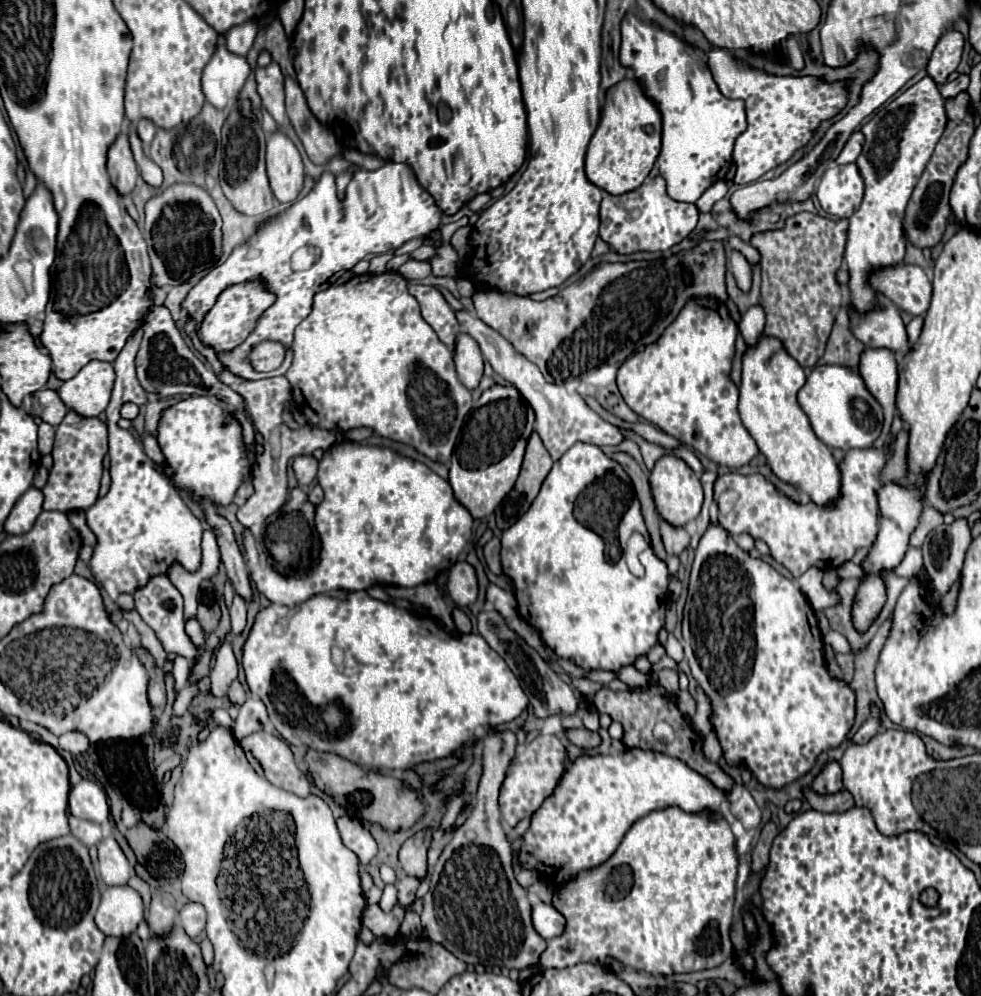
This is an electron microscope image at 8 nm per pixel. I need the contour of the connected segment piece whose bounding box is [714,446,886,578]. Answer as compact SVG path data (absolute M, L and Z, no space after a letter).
M886 446L880 450L848 450L844 460L838 464L840 466L840 478L842 478L842 494L838 494L838 502L830 502L830 506L816 506L814 502L800 504L794 502L792 498L780 494L770 480L766 480L762 474L724 474L718 476L714 482L714 492L720 494L722 490L736 490L740 494L740 500L736 502L734 510L728 516L720 516L720 524L730 532L730 534L750 534L754 540L764 540L770 548L770 554L776 562L780 562L784 568L792 572L794 578L800 578L808 568L816 566L822 570L834 570L848 562L858 548L870 548L876 540L878 532L878 498L876 490L884 484L880 480L880 470L886 464Z

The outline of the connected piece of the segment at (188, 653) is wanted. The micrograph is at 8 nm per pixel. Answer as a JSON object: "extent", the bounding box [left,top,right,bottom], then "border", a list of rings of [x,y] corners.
{"extent":[134,574,198,660],"border":[[[158,574],[158,578],[150,578],[150,582],[146,582],[146,586],[142,586],[142,590],[136,590],[134,602],[136,602],[138,614],[156,632],[158,640],[162,642],[162,646],[168,654],[182,654],[190,660],[198,656],[198,648],[190,642],[190,638],[184,632],[182,594],[176,590],[176,586],[164,574]]]}

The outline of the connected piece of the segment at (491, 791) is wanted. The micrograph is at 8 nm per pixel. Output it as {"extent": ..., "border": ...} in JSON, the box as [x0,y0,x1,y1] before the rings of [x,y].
{"extent":[422,730,546,970],"border":[[[506,730],[500,734],[490,734],[484,738],[484,764],[482,778],[476,794],[476,806],[470,812],[468,820],[454,832],[452,840],[440,854],[432,874],[430,874],[430,890],[426,892],[424,912],[422,912],[422,928],[424,936],[448,948],[456,958],[466,964],[482,964],[486,968],[516,968],[522,970],[538,962],[538,956],[546,948],[544,938],[534,930],[530,918],[530,902],[526,898],[526,890],[516,882],[512,872],[512,846],[504,834],[504,826],[500,820],[498,794],[504,782],[506,770],[514,758],[516,750],[516,734]]]}

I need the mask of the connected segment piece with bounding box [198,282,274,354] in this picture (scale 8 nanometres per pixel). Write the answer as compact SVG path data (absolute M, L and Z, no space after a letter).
M242 282L238 286L228 286L218 296L218 302L212 306L212 310L208 310L206 318L202 320L202 326L198 328L198 336L202 344L210 346L216 354L230 352L248 338L250 330L254 330L258 318L262 316L262 310L266 310L272 304L274 304L274 294L270 294L270 290L262 286L262 282Z

